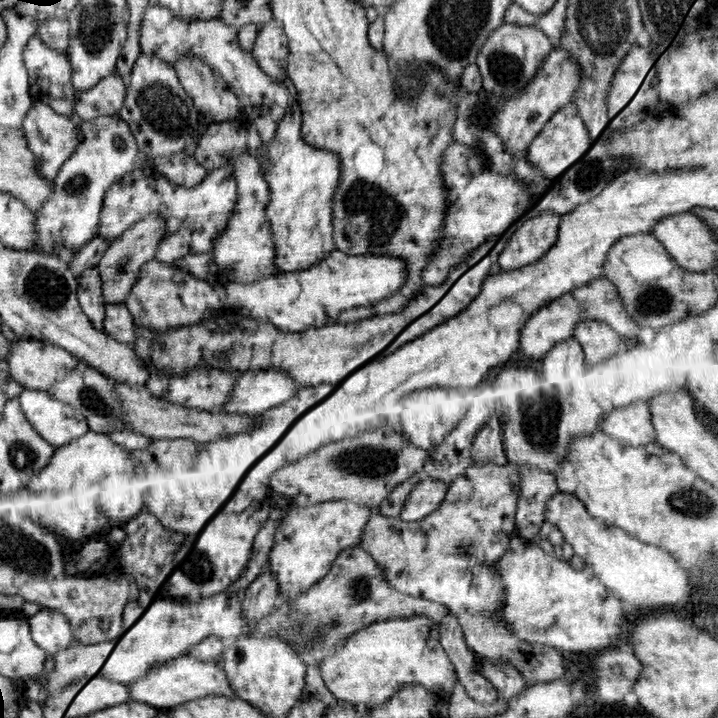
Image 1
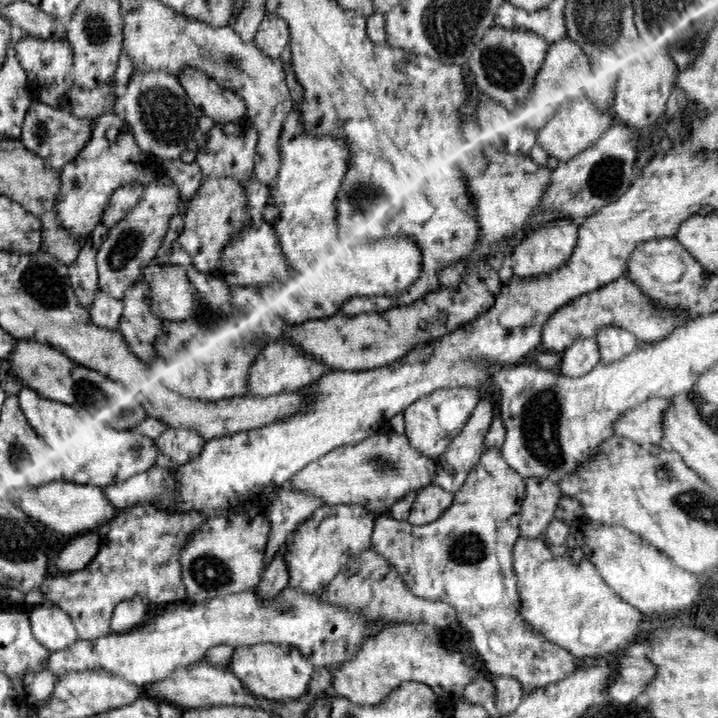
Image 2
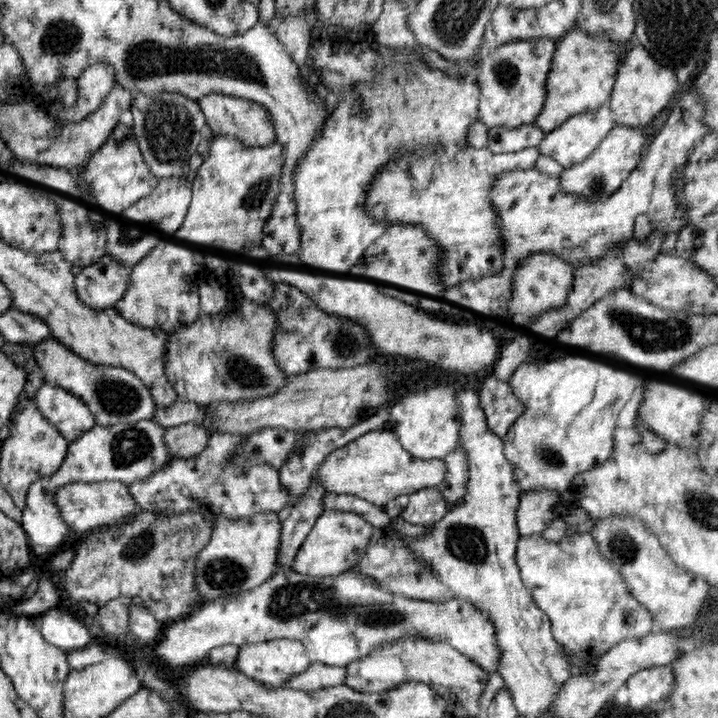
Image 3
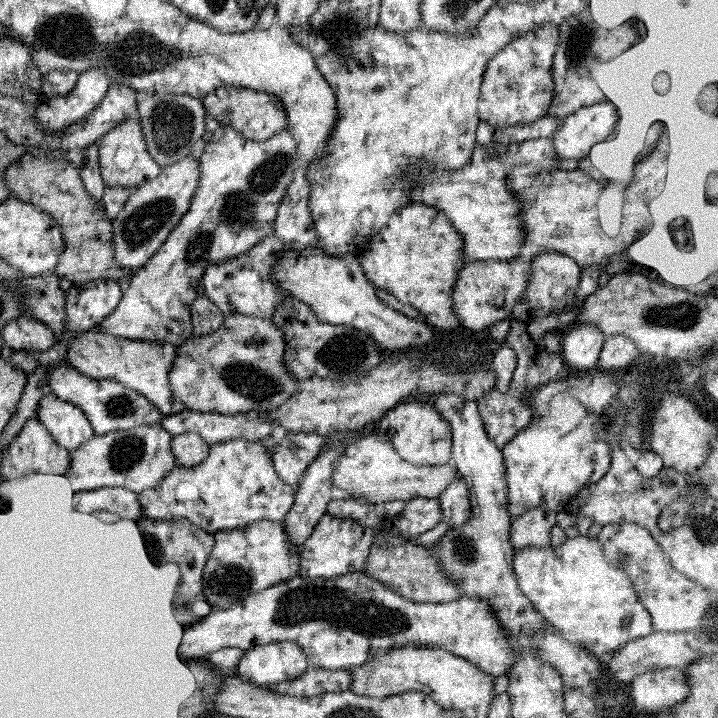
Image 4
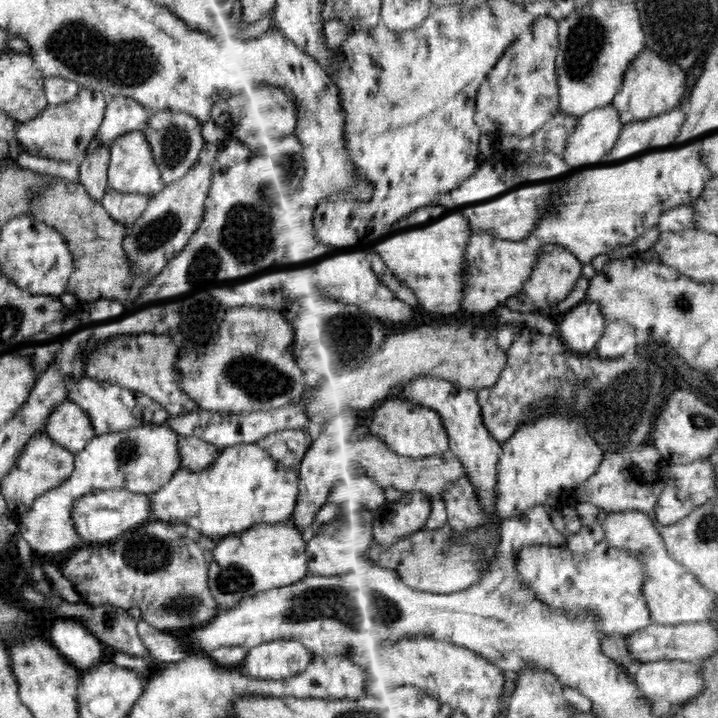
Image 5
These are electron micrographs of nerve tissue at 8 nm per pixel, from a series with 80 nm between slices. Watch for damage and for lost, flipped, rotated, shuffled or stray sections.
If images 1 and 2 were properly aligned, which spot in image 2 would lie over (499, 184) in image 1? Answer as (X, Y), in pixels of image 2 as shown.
(503, 176)

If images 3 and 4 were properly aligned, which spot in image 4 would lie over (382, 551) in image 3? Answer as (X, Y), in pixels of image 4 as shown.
(380, 557)

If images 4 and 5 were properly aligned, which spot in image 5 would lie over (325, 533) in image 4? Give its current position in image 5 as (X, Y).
(325, 534)

